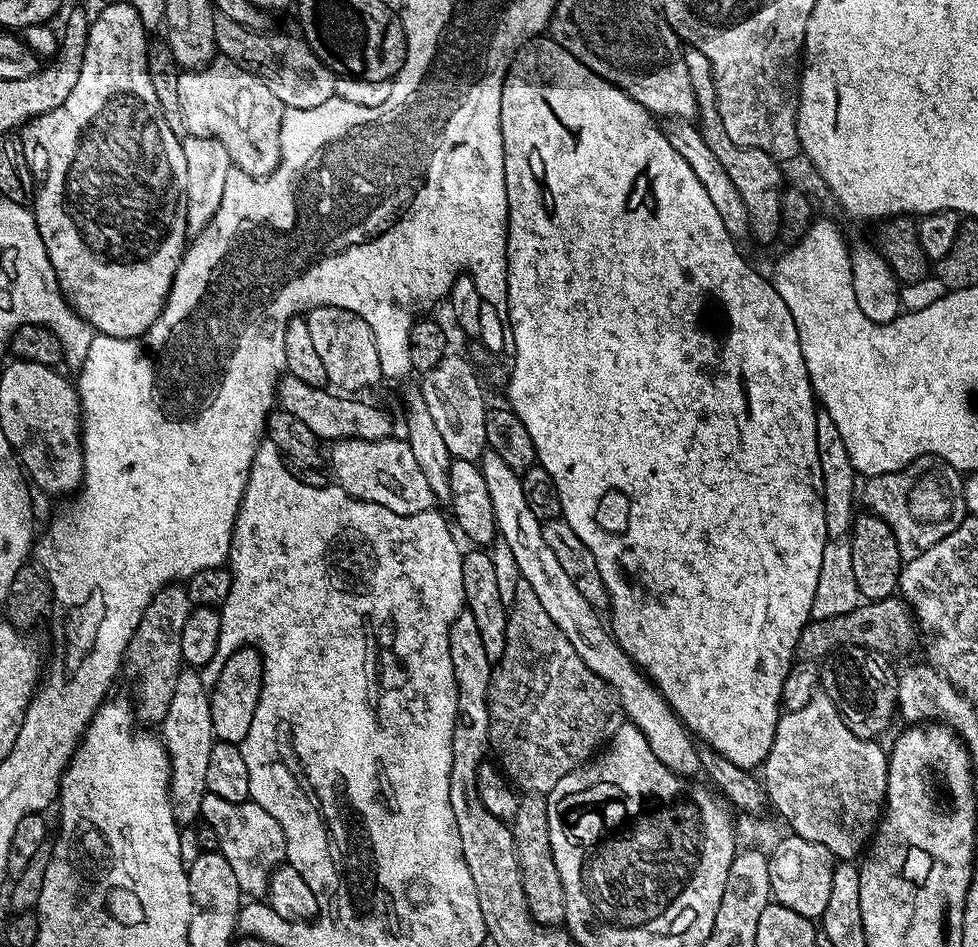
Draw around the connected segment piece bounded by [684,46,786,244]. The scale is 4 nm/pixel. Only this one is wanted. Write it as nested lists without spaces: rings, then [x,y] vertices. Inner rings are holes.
[[[691,46],[684,48],[684,57],[690,72],[690,86],[694,88],[696,116],[702,138],[706,146],[714,150],[714,158],[718,158],[718,162],[726,166],[726,174],[730,174],[730,182],[734,182],[735,189],[742,196],[742,202],[748,211],[748,227],[751,235],[753,237],[756,235],[762,243],[768,244],[775,238],[776,231],[779,233],[782,228],[780,195],[784,193],[786,181],[784,181],[784,172],[780,169],[783,168],[781,161],[757,148],[747,148],[730,142],[730,138],[726,135],[726,126],[722,126],[722,114],[718,114],[718,100],[710,58],[706,58],[702,50]]]

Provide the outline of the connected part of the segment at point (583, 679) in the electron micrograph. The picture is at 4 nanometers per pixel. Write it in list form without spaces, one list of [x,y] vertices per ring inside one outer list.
[[[525,580],[518,582],[514,600],[508,608],[506,650],[502,650],[502,658],[495,661],[492,669],[492,681],[488,687],[488,713],[491,751],[494,756],[496,752],[500,759],[499,767],[506,773],[507,779],[524,794],[552,792],[554,786],[566,778],[566,774],[593,759],[594,753],[607,745],[622,723],[616,689],[598,678],[598,674],[594,674],[594,670],[590,670],[590,666],[578,658],[578,650],[570,646],[570,638],[566,638],[566,634],[554,626],[541,600],[534,595],[530,582]]]

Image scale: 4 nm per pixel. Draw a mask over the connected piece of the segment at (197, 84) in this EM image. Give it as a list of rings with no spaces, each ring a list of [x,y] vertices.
[[[213,58],[202,68],[181,71],[178,97],[191,135],[220,140],[239,171],[259,178],[268,176],[280,165],[285,107],[264,79],[249,68],[227,58]]]

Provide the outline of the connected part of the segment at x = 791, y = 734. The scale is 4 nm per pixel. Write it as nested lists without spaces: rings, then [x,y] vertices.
[[[817,690],[810,702],[806,702],[806,706],[802,706],[802,710],[794,710],[793,712],[785,711],[781,715],[780,720],[776,724],[776,733],[774,734],[774,746],[770,746],[770,754],[766,757],[762,765],[762,783],[763,788],[767,792],[768,803],[776,812],[789,824],[791,831],[797,836],[806,838],[810,842],[818,842],[818,846],[826,846],[826,850],[830,850],[830,854],[840,862],[852,862],[867,849],[875,831],[876,825],[880,822],[880,817],[884,811],[884,799],[886,798],[886,782],[888,781],[888,752],[879,748],[876,740],[863,740],[858,738],[850,730],[850,726],[846,726],[846,722],[840,717],[840,712],[834,706],[834,702],[830,702],[830,698],[823,690]]]

